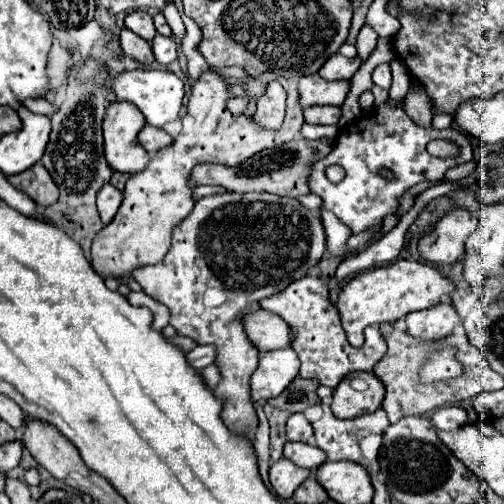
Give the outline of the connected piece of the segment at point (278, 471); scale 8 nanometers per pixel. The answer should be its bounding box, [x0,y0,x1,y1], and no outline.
[269,458,311,500]

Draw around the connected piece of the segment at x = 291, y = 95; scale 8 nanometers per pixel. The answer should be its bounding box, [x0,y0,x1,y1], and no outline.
[91,70,305,280]

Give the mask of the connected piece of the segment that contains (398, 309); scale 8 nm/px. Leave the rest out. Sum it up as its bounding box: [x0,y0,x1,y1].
[337,260,457,346]

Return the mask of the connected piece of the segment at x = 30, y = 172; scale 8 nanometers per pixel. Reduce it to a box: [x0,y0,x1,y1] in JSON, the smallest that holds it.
[7,162,59,206]

